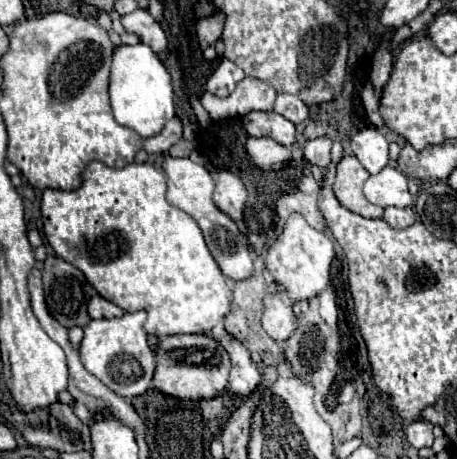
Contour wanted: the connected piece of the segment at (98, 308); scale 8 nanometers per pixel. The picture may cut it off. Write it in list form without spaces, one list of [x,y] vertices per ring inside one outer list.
[[[96,294],[96,296],[92,296],[92,300],[88,304],[88,314],[90,314],[90,318],[116,318],[116,316],[122,316],[124,310]]]

